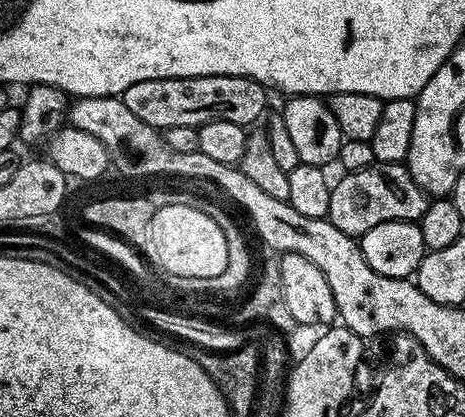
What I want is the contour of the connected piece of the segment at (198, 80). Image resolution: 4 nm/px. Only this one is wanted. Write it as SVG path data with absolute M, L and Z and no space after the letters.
M206 75L205 77L169 77L153 81L137 81L125 89L122 99L125 106L160 132L166 133L175 127L205 126L209 121L233 121L233 125L250 128L264 118L267 107L268 88L255 79L236 75Z

